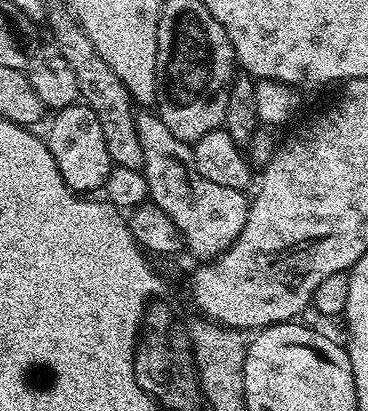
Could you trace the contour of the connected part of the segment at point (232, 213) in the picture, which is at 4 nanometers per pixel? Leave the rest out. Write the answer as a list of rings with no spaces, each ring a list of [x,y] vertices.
[[[139,110],[135,113],[135,125],[137,138],[141,138],[141,171],[147,179],[150,203],[161,206],[173,218],[173,224],[183,235],[186,251],[191,251],[196,261],[214,260],[241,234],[247,221],[248,197],[243,192],[229,190],[229,186],[217,186],[217,182],[201,178],[193,162],[192,145],[173,138],[173,130],[165,126],[162,116],[151,110]]]

